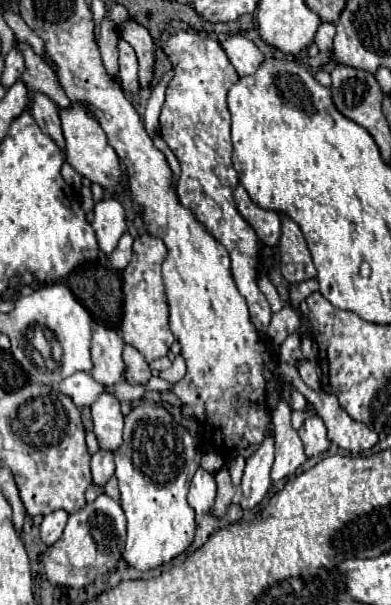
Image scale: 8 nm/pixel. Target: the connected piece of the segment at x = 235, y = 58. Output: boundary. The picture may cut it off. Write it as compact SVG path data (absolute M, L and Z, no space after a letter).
M234 34L230 38L226 38L222 42L222 48L228 54L228 60L232 62L232 66L236 68L236 72L240 76L248 76L254 74L260 66L260 62L264 62L262 52L254 46L254 42L250 42L246 36L242 34Z

